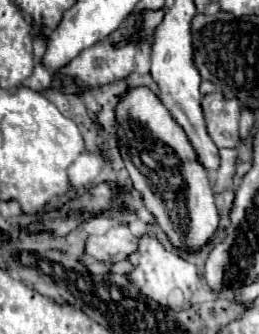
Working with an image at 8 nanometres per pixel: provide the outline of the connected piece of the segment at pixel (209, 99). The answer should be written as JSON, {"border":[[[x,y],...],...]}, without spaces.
{"border":[[[219,91],[209,93],[201,99],[207,133],[213,143],[221,147],[237,147],[239,143],[239,101],[223,99]]]}

